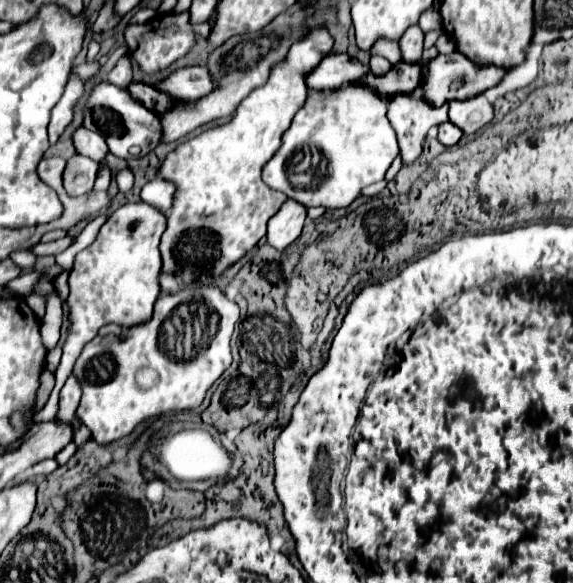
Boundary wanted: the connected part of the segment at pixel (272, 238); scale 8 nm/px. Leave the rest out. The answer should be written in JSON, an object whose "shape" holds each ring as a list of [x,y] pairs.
{"shape":[[[287,200],[267,224],[267,244],[277,250],[285,250],[299,238],[305,218],[307,208],[299,206],[299,202]]]}

